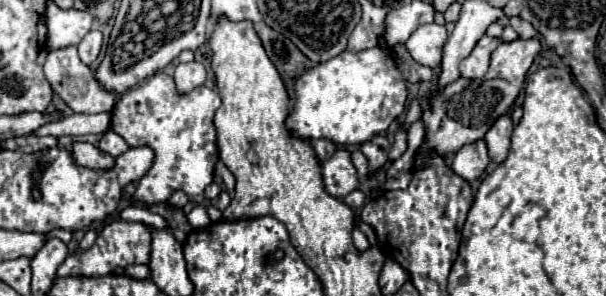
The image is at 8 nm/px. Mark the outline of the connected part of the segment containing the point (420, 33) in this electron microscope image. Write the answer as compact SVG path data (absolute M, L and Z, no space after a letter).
M428 23L428 25L420 25L404 45L416 63L436 69L442 61L442 47L446 37L448 35L444 25Z

